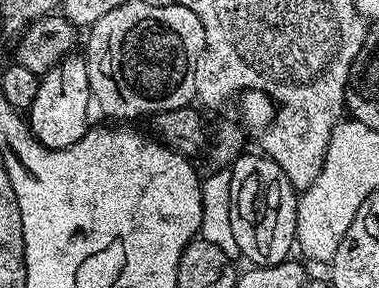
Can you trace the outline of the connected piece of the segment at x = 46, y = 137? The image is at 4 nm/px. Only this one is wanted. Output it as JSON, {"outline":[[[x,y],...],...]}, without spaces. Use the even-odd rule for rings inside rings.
{"outline":[[[69,54],[59,60],[49,72],[40,77],[38,94],[26,119],[32,135],[43,148],[69,148],[84,137],[90,127],[88,104],[93,103],[92,91],[88,85],[88,61],[83,55]]]}

